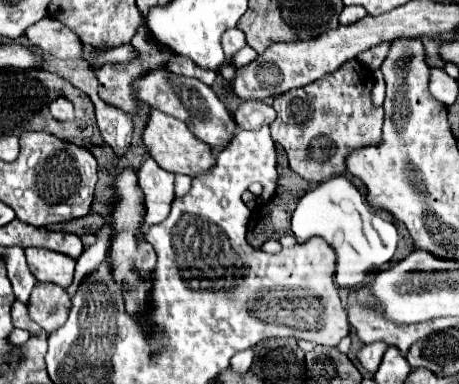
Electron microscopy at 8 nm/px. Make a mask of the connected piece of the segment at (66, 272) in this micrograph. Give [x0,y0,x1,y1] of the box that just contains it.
[25,247,75,289]

